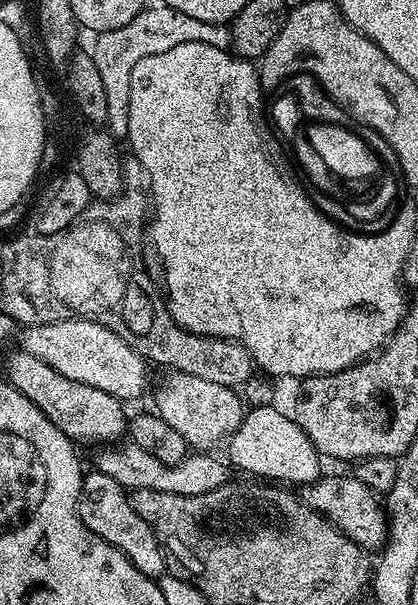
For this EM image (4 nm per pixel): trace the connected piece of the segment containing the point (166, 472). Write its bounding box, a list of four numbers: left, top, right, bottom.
[93,443,231,494]

